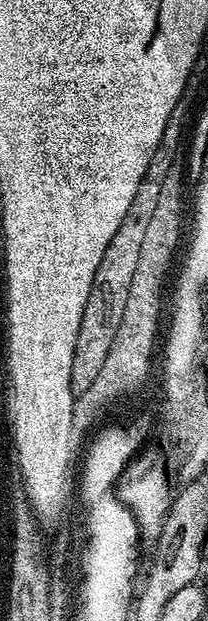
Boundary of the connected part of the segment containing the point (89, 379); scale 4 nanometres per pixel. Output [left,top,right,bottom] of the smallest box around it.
[71,211,149,395]

